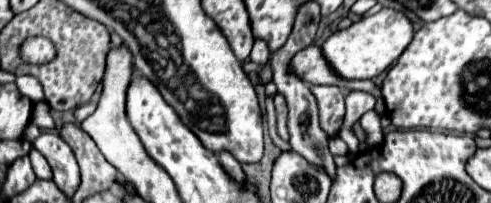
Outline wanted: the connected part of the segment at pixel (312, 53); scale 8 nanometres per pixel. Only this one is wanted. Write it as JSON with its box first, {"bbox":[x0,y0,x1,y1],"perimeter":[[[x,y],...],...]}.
{"bbox":[293,44,379,94],"perimeter":[[[311,44],[309,48],[305,48],[293,56],[293,70],[299,78],[303,78],[305,82],[311,82],[311,84],[331,84],[331,86],[339,86],[343,90],[363,90],[369,94],[379,94],[379,90],[375,88],[375,84],[371,80],[349,82],[349,80],[337,76],[335,70],[331,70],[329,62],[325,60],[321,48],[315,44]]]}

